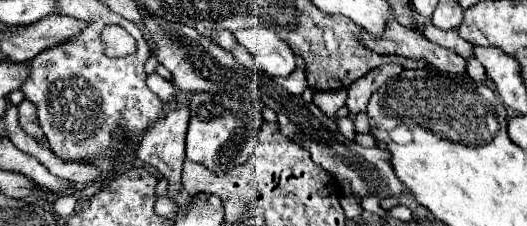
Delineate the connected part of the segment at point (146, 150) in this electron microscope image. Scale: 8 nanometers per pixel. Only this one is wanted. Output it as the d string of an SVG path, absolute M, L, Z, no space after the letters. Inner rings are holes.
M177 108L173 112L169 112L165 118L159 118L157 124L153 124L147 134L141 138L139 146L137 146L137 156L159 170L161 176L165 176L169 180L169 196L171 200L175 200L177 208L183 210L191 200L191 196L183 190L181 186L181 164L185 160L185 132L189 126L189 108Z

